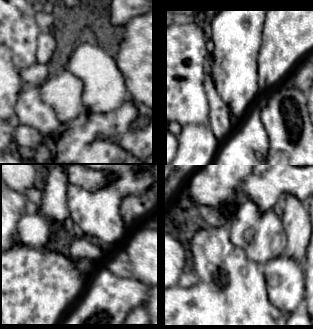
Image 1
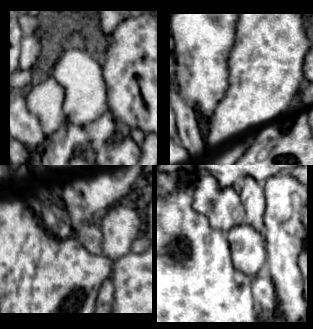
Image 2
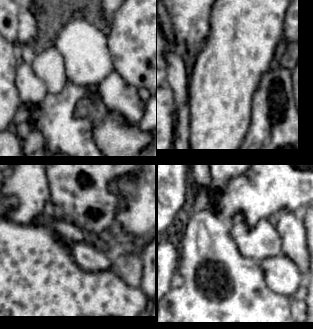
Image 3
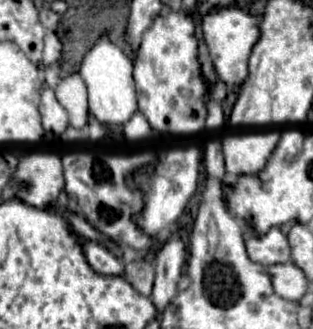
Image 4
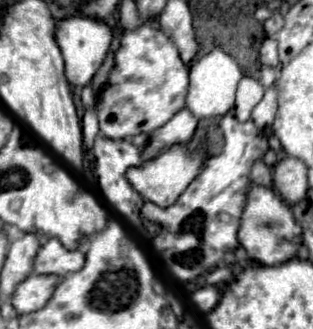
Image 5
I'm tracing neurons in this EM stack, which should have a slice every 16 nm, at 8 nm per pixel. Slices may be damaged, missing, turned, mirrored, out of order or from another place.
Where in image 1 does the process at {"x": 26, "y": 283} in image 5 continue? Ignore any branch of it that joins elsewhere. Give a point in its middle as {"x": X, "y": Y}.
{"x": 285, "y": 285}

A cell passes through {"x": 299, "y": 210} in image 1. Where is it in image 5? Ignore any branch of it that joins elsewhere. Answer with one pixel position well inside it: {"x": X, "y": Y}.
{"x": 20, "y": 254}

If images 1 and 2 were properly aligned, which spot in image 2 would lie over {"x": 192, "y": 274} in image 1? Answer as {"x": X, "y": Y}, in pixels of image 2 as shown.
{"x": 145, "y": 239}

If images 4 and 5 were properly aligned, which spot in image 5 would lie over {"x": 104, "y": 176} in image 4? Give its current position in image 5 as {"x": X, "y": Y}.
{"x": 189, "y": 227}

